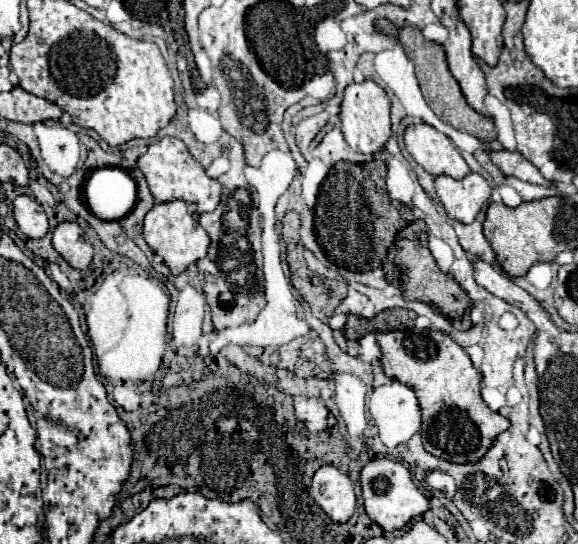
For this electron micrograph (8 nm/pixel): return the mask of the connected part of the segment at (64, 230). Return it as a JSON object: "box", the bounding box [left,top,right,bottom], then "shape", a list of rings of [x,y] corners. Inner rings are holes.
{"box":[53,222,93,270],"shape":[[[61,222],[53,230],[53,248],[77,270],[85,270],[91,264],[93,246],[77,222]]]}

